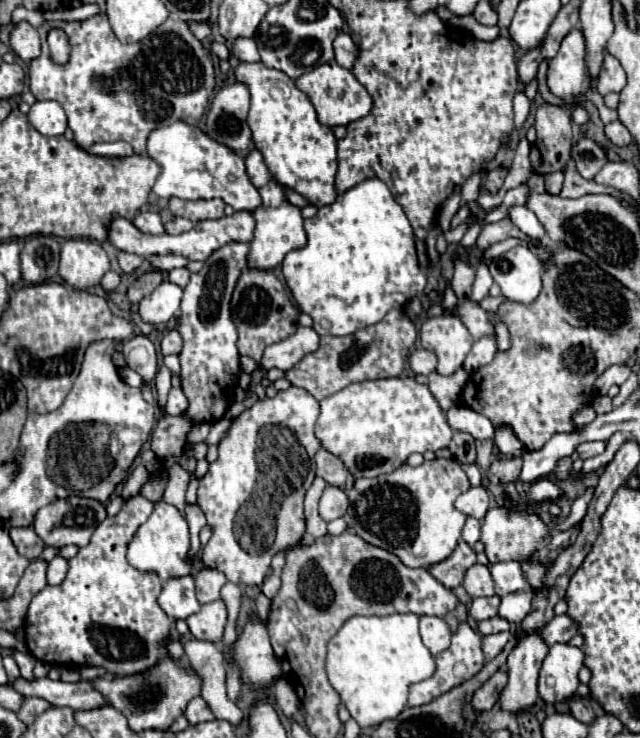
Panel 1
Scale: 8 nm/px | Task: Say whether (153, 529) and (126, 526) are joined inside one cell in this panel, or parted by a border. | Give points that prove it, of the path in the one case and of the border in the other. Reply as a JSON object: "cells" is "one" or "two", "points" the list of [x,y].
{"cells":"two","points":[[154,504],[151,516],[147,519],[146,523],[139,527],[133,540],[129,543],[127,561],[137,571],[155,572],[162,582]]}

